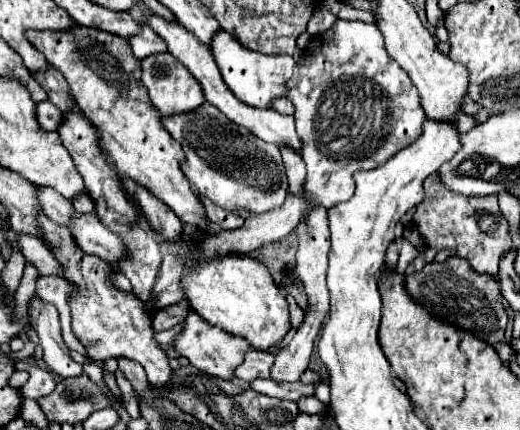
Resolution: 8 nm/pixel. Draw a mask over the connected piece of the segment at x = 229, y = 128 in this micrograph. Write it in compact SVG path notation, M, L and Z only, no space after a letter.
M203 102L201 108L161 118L165 130L183 146L185 160L181 168L195 194L205 194L217 206L229 212L269 212L283 204L287 180L281 152L275 144L263 142L247 128L227 120L219 108Z

